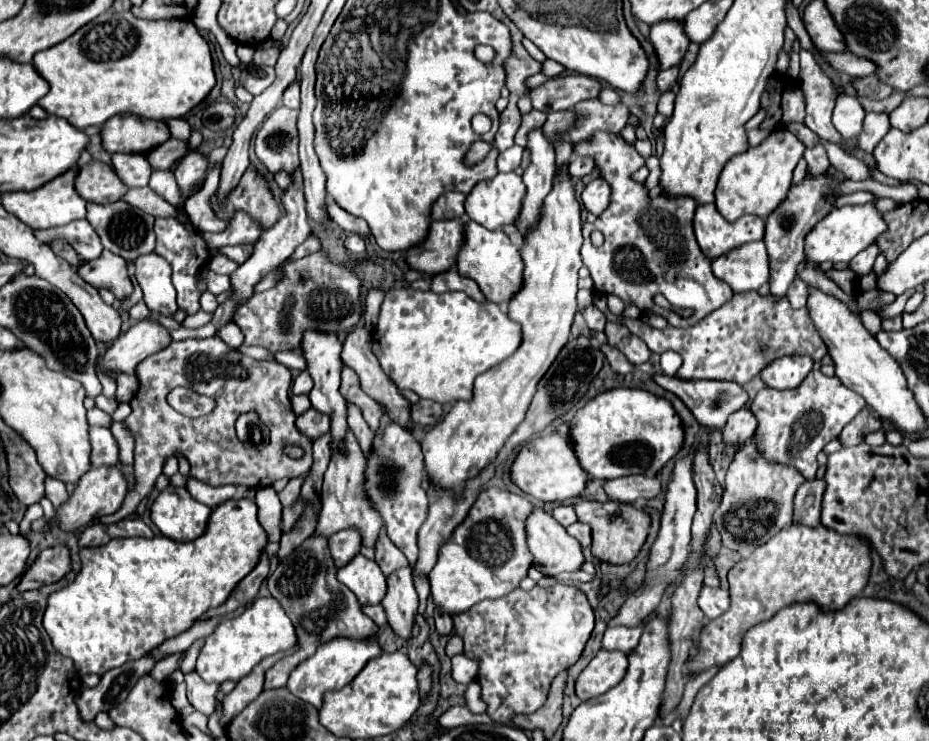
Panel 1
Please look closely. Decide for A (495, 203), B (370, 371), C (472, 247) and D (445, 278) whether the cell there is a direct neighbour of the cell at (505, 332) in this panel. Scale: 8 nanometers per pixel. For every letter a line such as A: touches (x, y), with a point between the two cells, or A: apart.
A: apart
B: touches (380, 364)
C: touches (494, 302)
D: touches (460, 291)

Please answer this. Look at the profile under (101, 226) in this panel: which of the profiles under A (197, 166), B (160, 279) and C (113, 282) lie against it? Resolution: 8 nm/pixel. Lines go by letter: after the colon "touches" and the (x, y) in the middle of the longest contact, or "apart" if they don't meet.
A: apart
B: touches (143, 253)
C: touches (116, 254)

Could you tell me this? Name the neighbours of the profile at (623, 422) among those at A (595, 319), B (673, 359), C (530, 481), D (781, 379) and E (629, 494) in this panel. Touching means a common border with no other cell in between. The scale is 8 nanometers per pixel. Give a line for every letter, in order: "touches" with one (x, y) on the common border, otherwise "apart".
A: apart
B: apart
C: touches (578, 460)
D: apart
E: touches (631, 474)

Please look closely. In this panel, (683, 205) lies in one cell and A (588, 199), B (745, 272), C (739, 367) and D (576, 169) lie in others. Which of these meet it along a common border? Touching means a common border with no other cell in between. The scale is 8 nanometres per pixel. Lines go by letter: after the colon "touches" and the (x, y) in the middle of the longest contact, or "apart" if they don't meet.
A: touches (610, 194)
B: touches (720, 278)
C: touches (703, 317)
D: touches (586, 156)

